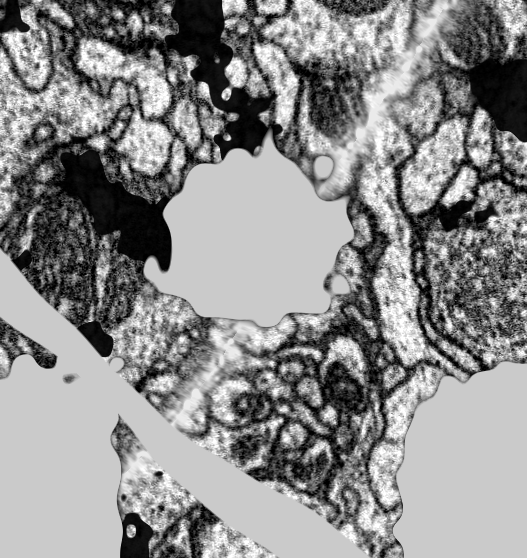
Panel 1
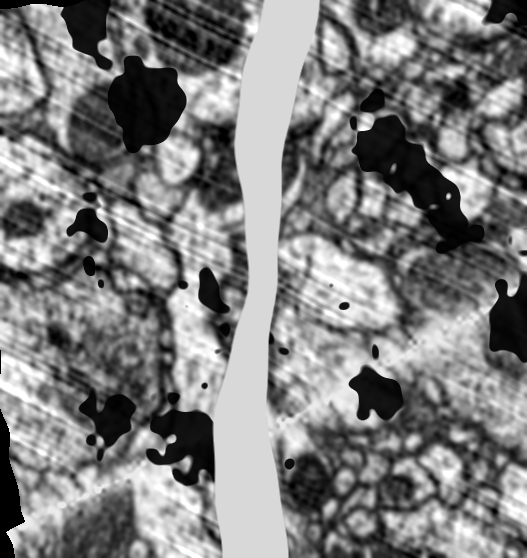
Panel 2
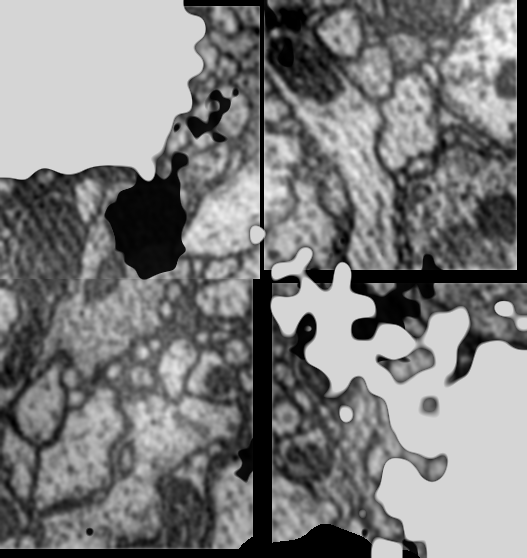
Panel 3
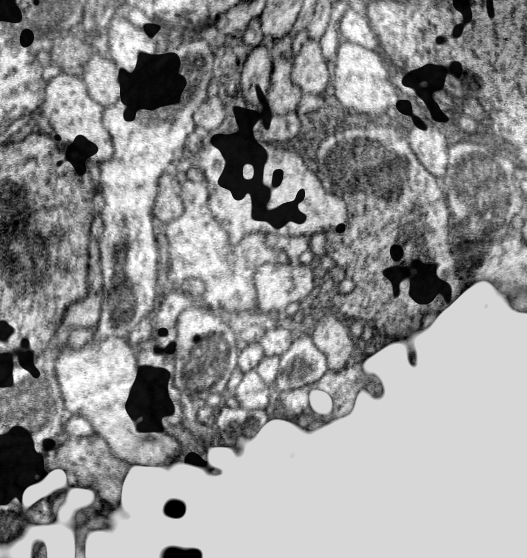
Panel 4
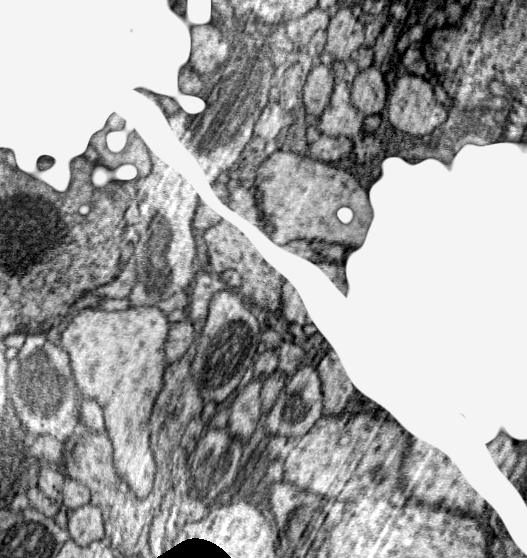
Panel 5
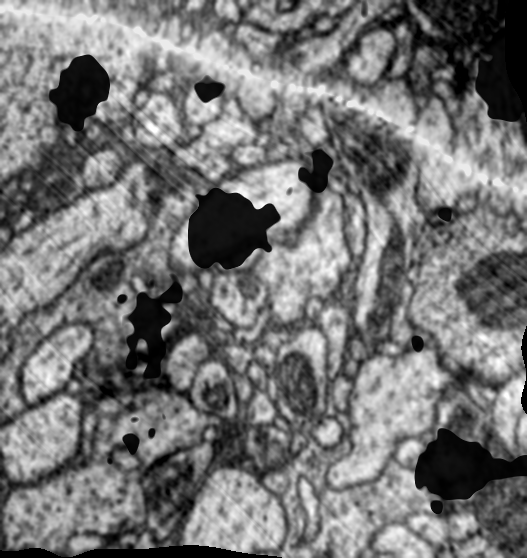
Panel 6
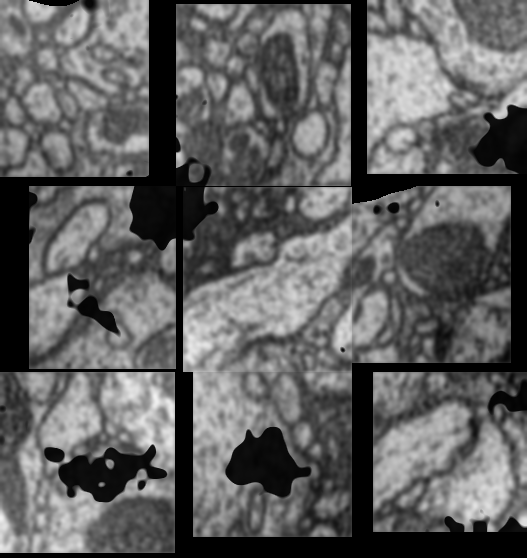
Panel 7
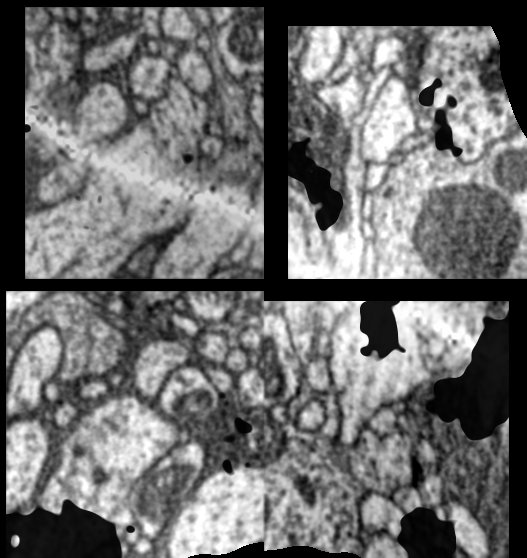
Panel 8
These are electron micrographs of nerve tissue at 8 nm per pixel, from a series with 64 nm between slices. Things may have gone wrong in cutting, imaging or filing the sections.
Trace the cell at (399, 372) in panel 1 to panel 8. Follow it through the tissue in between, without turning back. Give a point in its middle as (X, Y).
(318, 372)

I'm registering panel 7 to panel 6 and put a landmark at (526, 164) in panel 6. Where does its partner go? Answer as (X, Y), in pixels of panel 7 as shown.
(169, 410)

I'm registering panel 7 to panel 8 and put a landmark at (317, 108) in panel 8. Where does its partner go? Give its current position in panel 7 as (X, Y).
(7, 385)

